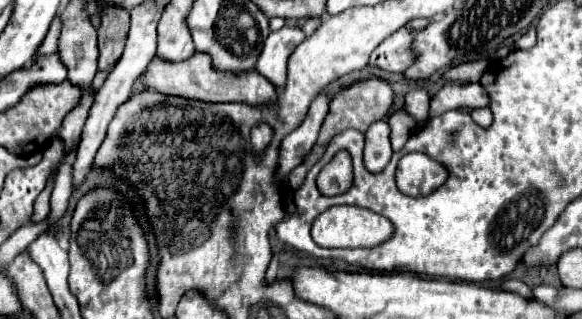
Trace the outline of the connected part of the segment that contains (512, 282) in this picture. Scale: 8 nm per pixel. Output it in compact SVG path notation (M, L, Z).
M505 279L505 281L501 283L501 289L503 289L503 291L513 291L513 293L519 293L519 295L523 293L525 297L529 297L529 293L531 293L529 287L527 287L525 283L517 281L517 279Z

